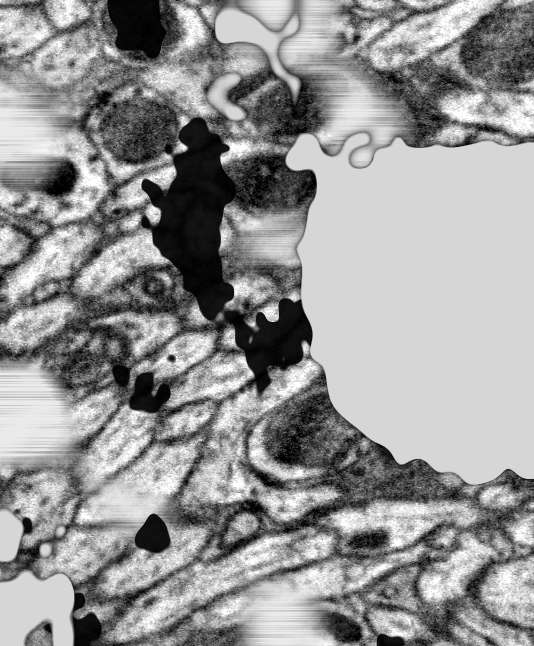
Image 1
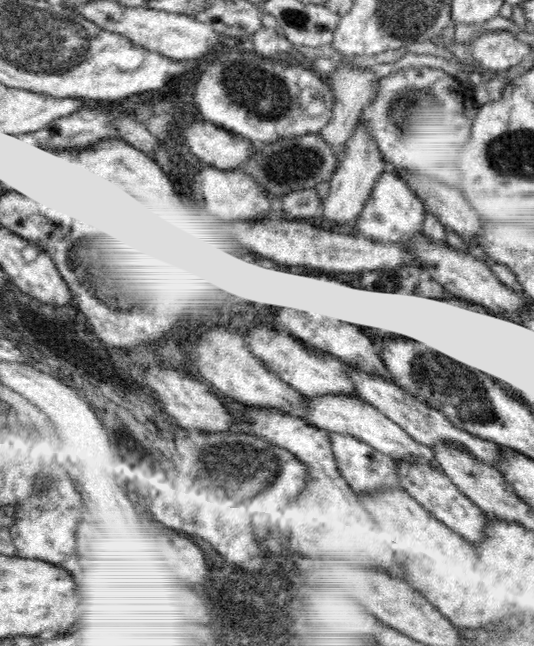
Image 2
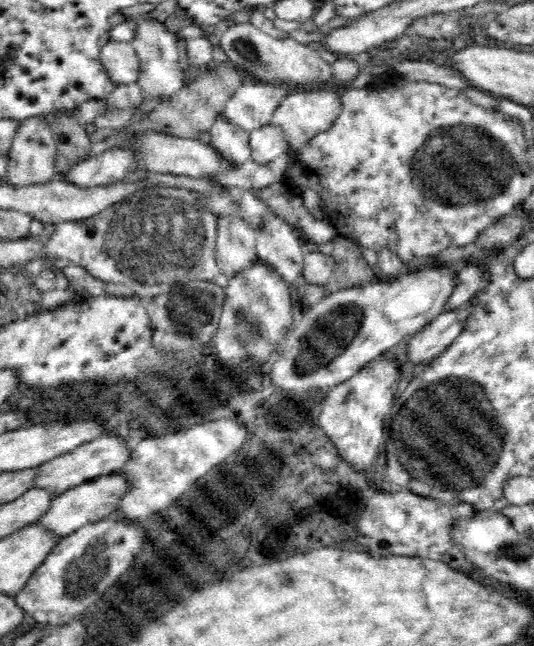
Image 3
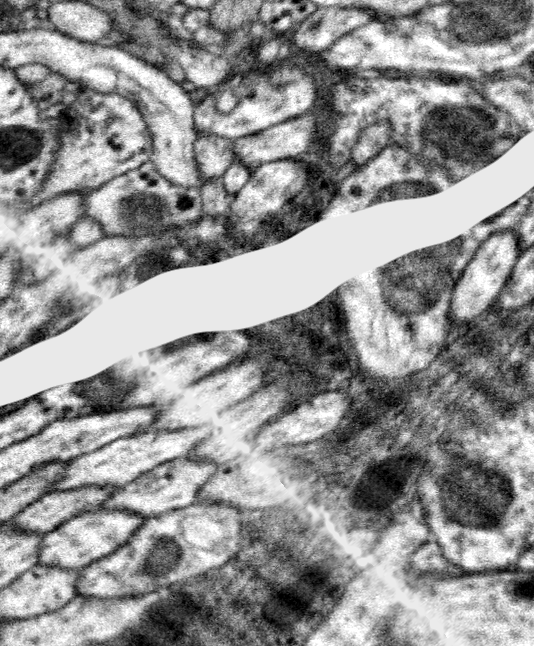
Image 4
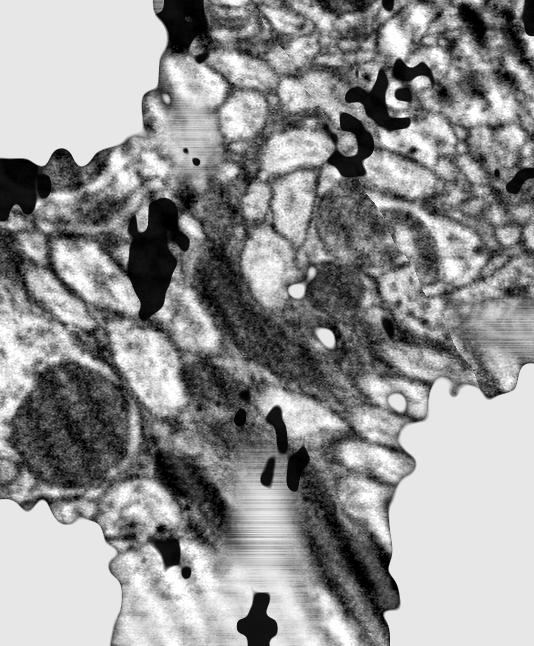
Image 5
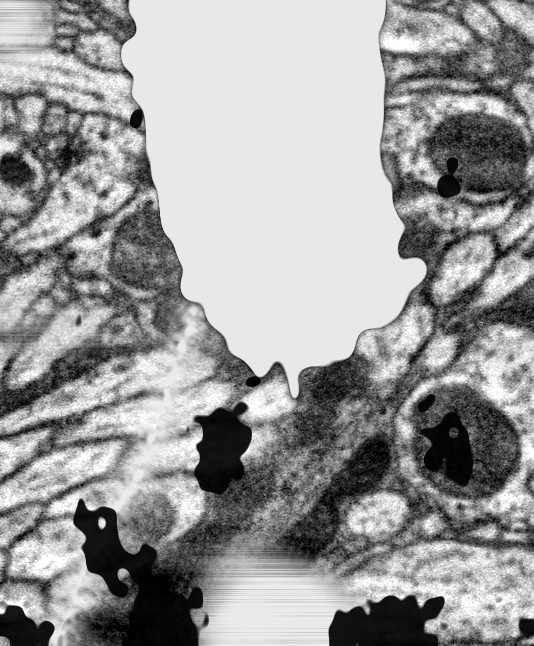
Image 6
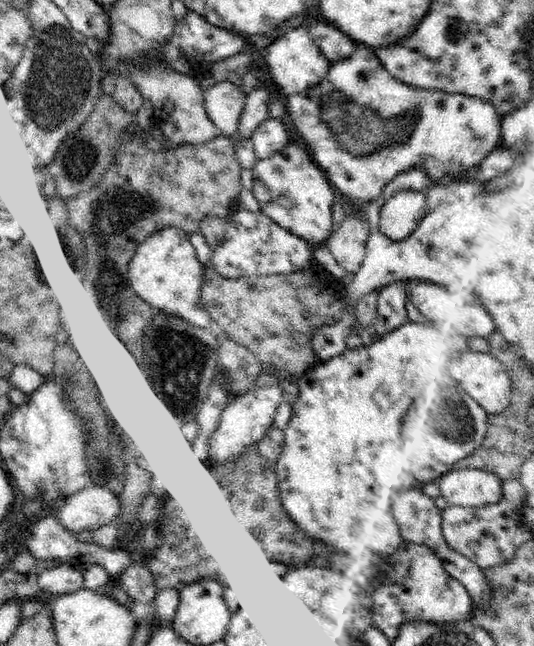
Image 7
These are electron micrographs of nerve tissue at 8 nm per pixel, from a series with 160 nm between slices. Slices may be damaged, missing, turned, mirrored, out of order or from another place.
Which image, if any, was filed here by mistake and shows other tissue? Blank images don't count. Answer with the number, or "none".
7

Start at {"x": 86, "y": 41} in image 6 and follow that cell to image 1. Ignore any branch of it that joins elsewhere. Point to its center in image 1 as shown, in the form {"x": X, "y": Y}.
{"x": 66, "y": 12}

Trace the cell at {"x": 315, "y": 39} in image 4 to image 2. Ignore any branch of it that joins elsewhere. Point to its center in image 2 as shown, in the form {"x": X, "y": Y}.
{"x": 175, "y": 36}

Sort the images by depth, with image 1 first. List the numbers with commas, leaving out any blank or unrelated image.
1, 2, 4, 6, 5, 3

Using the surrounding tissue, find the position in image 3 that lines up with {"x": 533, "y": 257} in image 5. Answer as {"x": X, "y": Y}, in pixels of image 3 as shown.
{"x": 9, "y": 240}

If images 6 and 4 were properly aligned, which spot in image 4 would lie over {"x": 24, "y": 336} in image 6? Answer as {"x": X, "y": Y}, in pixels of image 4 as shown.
{"x": 26, "y": 305}

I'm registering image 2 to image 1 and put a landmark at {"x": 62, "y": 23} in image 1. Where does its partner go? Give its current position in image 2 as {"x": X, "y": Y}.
{"x": 489, "y": 4}

